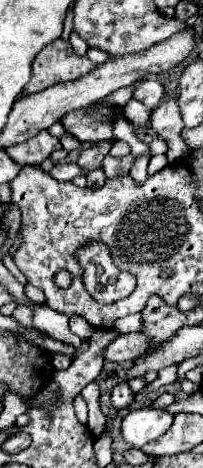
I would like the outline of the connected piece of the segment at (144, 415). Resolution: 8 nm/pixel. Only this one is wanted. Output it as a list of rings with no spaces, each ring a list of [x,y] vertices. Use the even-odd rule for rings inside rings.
[[[140,409],[130,411],[122,423],[122,437],[128,447],[142,447],[148,441],[158,439],[164,435],[174,421],[174,415],[168,411],[154,411],[154,409]]]

